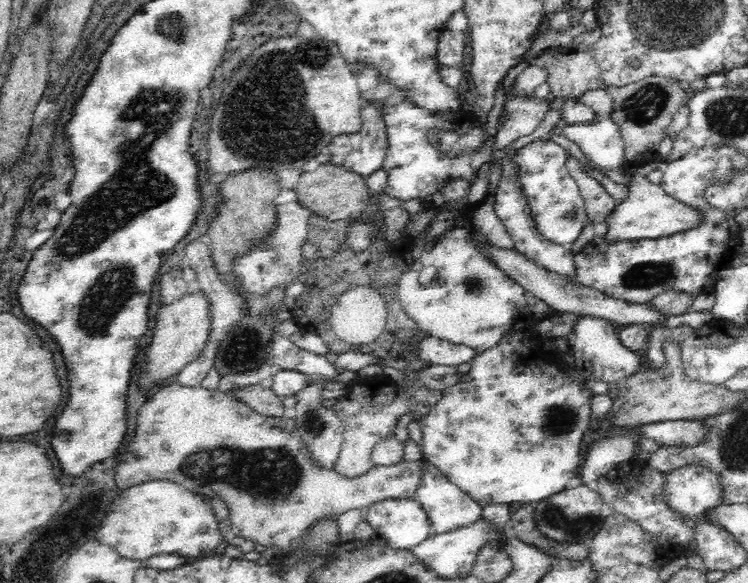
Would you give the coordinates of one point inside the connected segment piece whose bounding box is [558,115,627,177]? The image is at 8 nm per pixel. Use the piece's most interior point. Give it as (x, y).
(601, 142)

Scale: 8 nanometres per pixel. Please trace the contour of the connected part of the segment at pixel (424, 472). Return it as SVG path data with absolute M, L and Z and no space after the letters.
M422 460L420 480L416 487L416 498L430 517L433 533L448 532L448 530L459 526L472 524L482 516L483 506L474 497L464 493L458 485L448 480L436 465L426 460Z

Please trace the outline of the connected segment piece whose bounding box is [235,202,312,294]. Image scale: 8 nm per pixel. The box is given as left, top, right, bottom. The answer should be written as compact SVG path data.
M298 202L278 206L278 227L275 234L263 242L264 248L254 248L248 256L236 258L236 273L240 277L240 283L248 291L252 291L253 294L266 294L265 292L274 285L288 286L296 278L304 259L301 246L307 238L311 215L312 211Z

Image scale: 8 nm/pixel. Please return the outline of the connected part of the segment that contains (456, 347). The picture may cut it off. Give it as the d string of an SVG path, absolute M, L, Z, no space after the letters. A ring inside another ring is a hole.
M432 336L418 344L418 356L424 357L434 365L458 367L464 362L470 363L476 355L476 351L469 346Z

